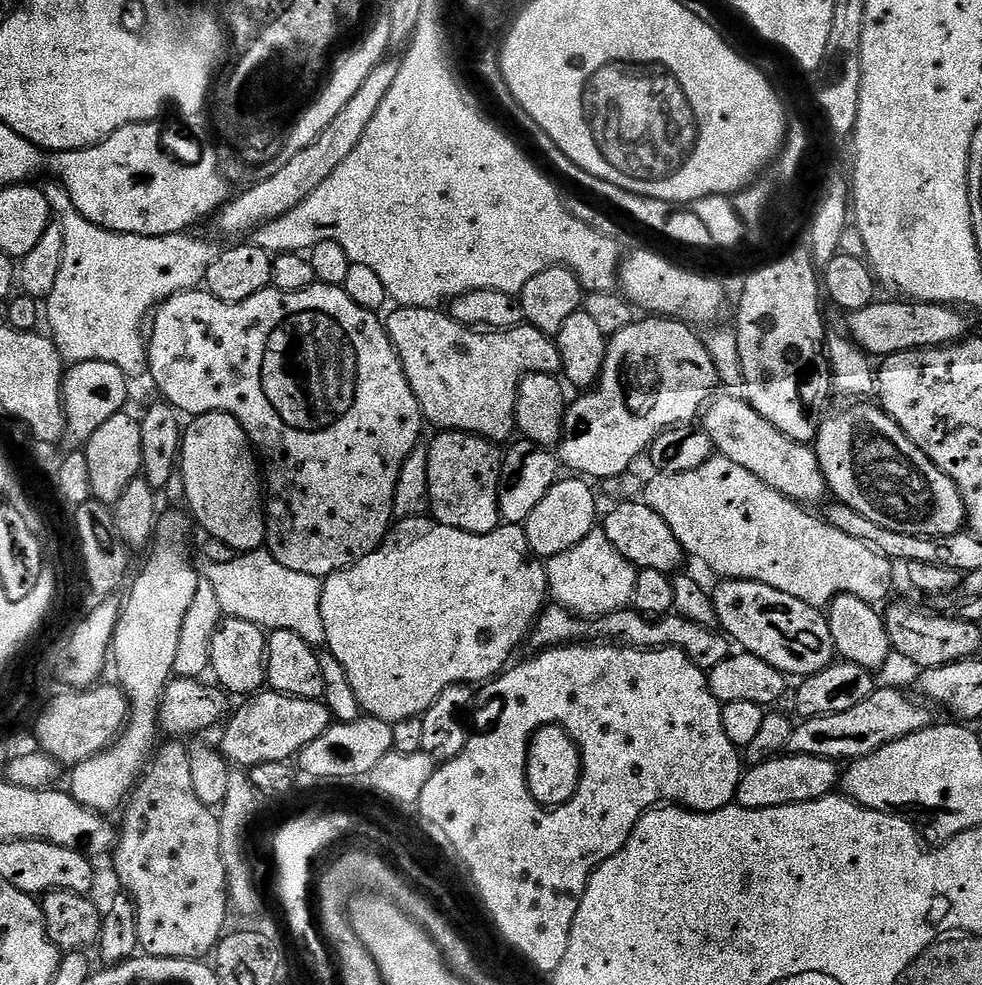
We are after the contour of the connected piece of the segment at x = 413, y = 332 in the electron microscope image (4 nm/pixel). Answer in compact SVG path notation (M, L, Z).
M399 306L391 309L393 312L386 316L386 327L388 337L392 339L392 345L396 348L398 358L402 362L402 370L410 382L410 390L414 390L414 398L418 398L420 414L429 425L433 424L436 430L447 430L450 432L472 432L475 436L484 436L493 442L501 442L507 438L516 428L516 395L521 380L530 372L552 372L560 368L560 351L553 337L547 336L542 330L532 327L525 322L519 328L505 328L503 330L477 330L475 327L460 324L453 320L447 311L436 308L401 308Z

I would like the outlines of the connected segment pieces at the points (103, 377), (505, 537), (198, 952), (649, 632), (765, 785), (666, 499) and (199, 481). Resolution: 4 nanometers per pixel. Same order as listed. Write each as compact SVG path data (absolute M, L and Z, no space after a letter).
M82 360L73 363L63 373L63 406L67 416L67 435L79 442L87 442L115 412L125 411L128 400L129 377L110 360Z
M518 440L518 443L509 452L505 453L501 461L499 482L499 512L504 523L501 523L500 527L492 532L475 536L466 530L454 530L454 526L439 524L428 514L410 516L401 519L373 552L366 554L356 564L343 568L340 572L336 572L323 581L322 626L324 627L324 644L327 651L331 652L334 658L338 658L342 670L346 670L346 678L350 678L350 686L354 686L354 698L358 698L361 713L367 714L371 719L380 720L383 724L390 725L415 720L423 717L424 713L428 711L428 707L447 688L457 684L477 686L476 684L482 683L481 685L483 685L485 682L501 675L509 667L510 661L508 659L515 654L516 647L523 640L529 639L536 621L540 619L541 612L544 611L550 600L548 569L545 561L532 551L530 542L526 538L523 527L521 527L528 520L530 512L534 510L535 506L538 506L558 478L558 462L549 452L551 452L549 449L537 446L532 441Z
M184 742L168 743L172 744L161 743L155 749L150 767L127 801L128 813L124 816L124 825L119 825L114 849L116 876L125 888L121 889L136 906L139 951L160 960L200 962L207 952L209 955L215 949L226 932L224 923L230 913L228 872L224 867L224 853L220 851L217 813L198 800L191 785L189 745Z
M625 610L609 616L601 616L595 621L595 624L596 632L600 635L597 637L607 638L609 641L625 648L641 650L677 648L682 654L686 654L686 658L690 658L690 662L694 662L694 666L698 666L706 674L712 672L714 666L718 666L720 662L726 662L730 655L729 641L719 631L703 628L698 626L696 622L690 622L686 618L675 614L651 620L641 616L635 610Z
M781 755L764 764L751 767L740 777L735 803L750 810L770 810L788 807L791 804L812 803L824 796L833 795L842 780L842 772L833 761L813 756Z
M713 455L702 466L698 466L698 470L690 470L682 474L659 474L646 486L642 500L658 514L662 514L662 518L666 518L666 526L670 526L670 530L674 530L674 538L678 538L678 542L691 559L693 556L694 559L701 560L710 571L717 572L724 580L753 580L759 584L774 586L774 590L780 590L782 594L790 594L794 598L806 602L811 608L821 610L827 609L832 600L840 595L854 595L873 606L879 605L879 600L887 601L889 599L887 596L888 591L892 588L893 561L887 560L882 554L874 554L874 550L870 550L863 542L850 538L850 534L842 534L842 530L838 530L833 524L828 523L827 519L820 517L819 520L818 517L811 516L808 513L811 511L805 510L794 500L786 499L781 492L766 486L760 478L756 478L745 467L730 462L722 455Z
M207 412L201 416L195 417L191 421L192 425L185 427L182 432L182 439L180 441L180 453L178 461L178 470L185 479L185 501L187 511L190 513L191 519L197 525L200 524L205 528L207 535L214 539L218 539L231 548L231 551L236 554L243 554L253 552L256 549L263 549L266 544L266 537L268 534L268 526L266 523L266 500L262 495L262 468L258 463L257 453L254 451L252 441L248 439L246 430L238 422L238 418L234 418L228 412Z

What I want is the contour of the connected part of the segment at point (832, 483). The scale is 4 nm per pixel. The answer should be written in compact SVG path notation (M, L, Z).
M868 402L849 403L849 408L819 421L814 451L829 493L839 503L858 510L858 514L866 514L870 522L898 534L949 536L961 531L966 517L954 482L914 446L879 403L864 403Z

